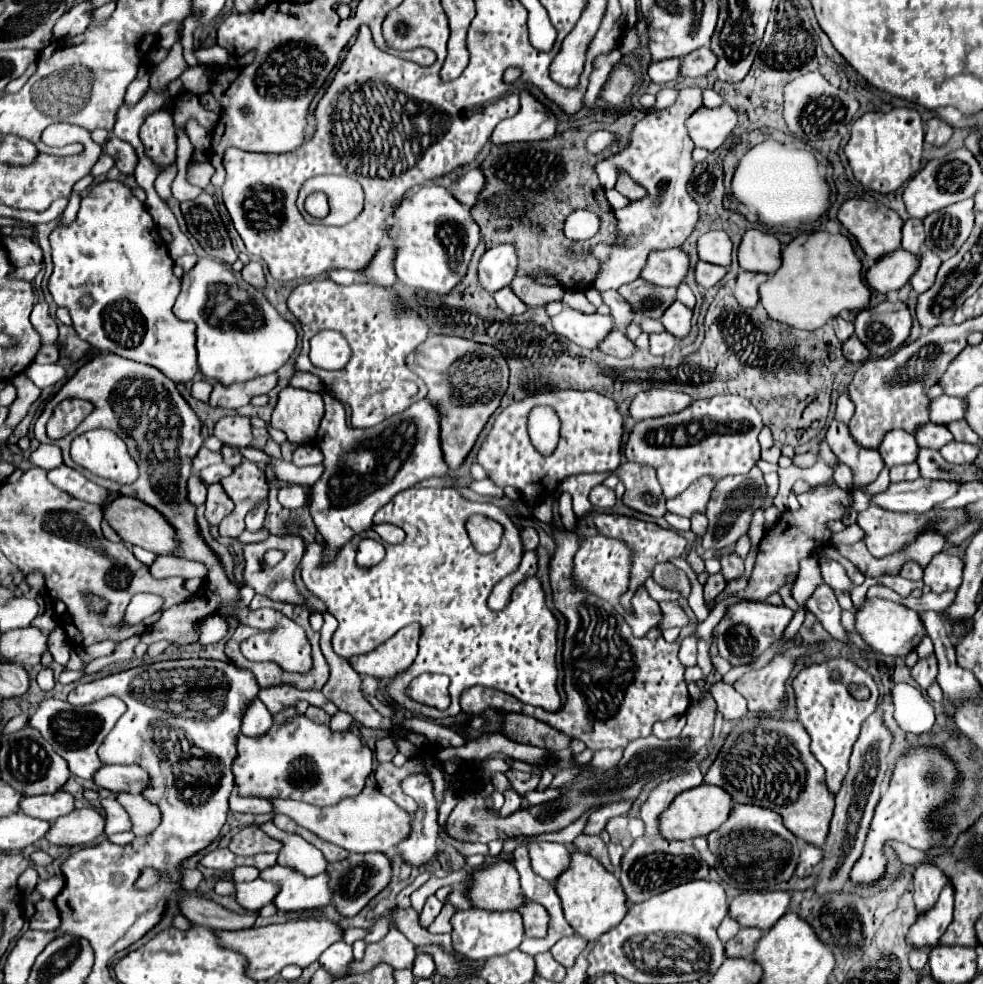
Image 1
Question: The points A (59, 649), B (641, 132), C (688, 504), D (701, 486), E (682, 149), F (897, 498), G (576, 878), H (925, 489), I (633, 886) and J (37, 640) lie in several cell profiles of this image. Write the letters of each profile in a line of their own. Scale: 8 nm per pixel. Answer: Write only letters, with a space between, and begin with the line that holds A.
A
B E
C D
F H
G
I
J

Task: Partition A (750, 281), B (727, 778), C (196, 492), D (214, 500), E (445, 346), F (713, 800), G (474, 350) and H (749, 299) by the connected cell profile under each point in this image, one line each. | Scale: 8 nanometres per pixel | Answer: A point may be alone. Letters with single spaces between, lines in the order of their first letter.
A H
B
C
D
E G
F

